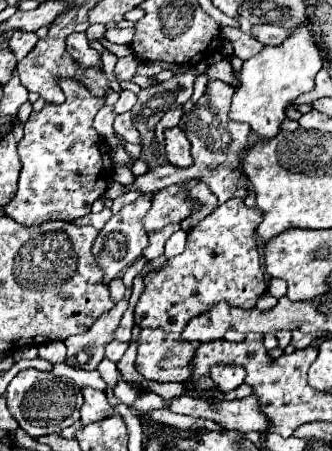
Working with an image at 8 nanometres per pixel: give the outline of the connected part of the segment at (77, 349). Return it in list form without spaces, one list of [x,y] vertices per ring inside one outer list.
[[[121,299],[115,303],[111,311],[107,311],[103,317],[95,321],[95,325],[85,331],[83,335],[73,335],[65,341],[67,345],[67,365],[81,367],[85,371],[97,369],[101,359],[105,357],[105,345],[111,343],[115,337],[115,329],[127,309],[127,299]]]

